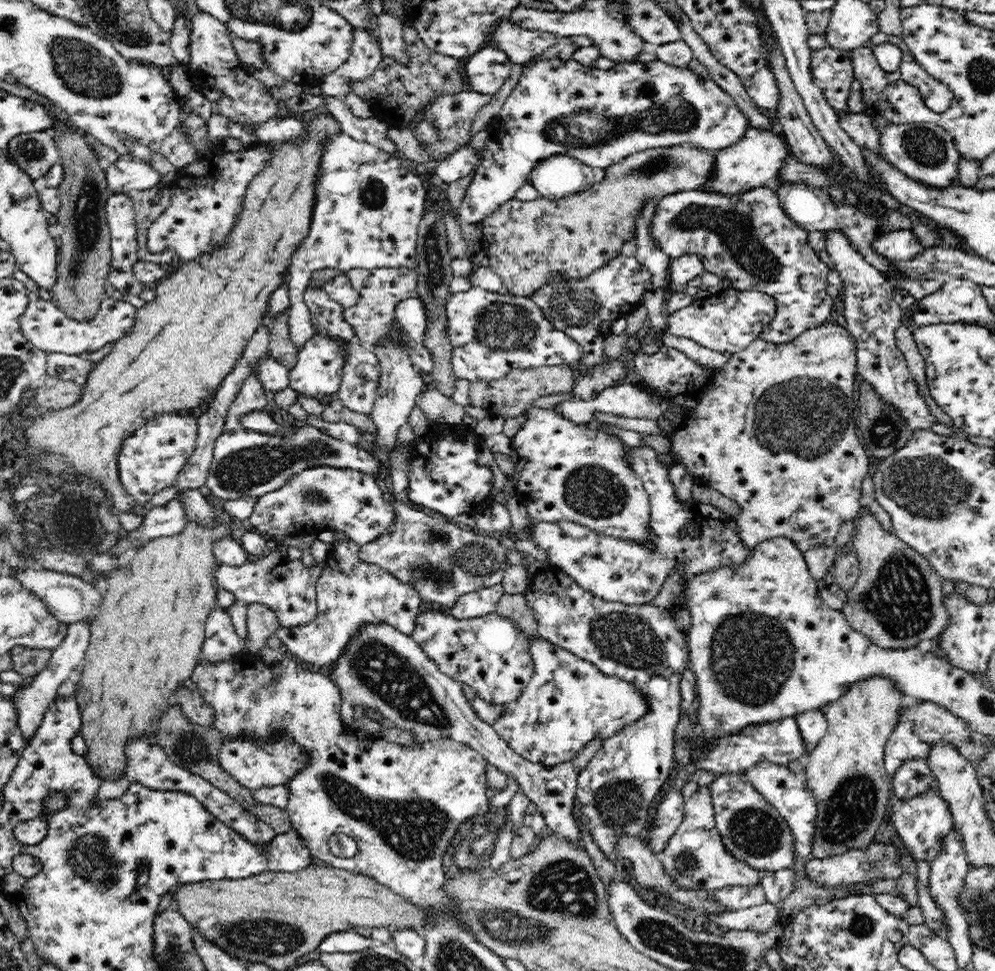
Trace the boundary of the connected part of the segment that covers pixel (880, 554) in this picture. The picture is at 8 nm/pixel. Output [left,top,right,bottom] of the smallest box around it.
[841,510,950,649]

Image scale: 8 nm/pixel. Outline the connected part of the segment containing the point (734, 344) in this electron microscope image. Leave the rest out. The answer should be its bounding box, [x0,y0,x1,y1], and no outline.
[666,289,777,354]

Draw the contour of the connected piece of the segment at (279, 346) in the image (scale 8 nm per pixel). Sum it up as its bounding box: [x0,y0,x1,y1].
[269,308,299,370]

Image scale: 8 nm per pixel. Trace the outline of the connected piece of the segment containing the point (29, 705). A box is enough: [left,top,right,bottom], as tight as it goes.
[15,621,91,742]

